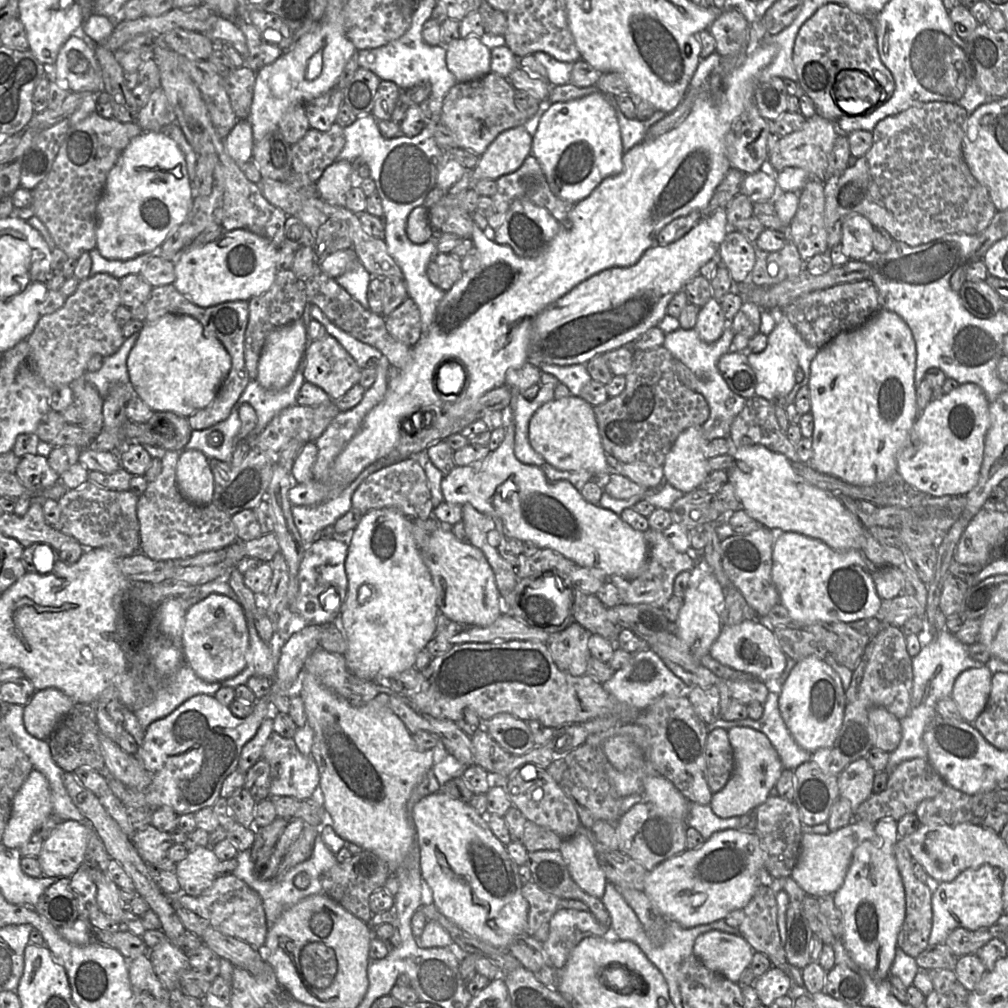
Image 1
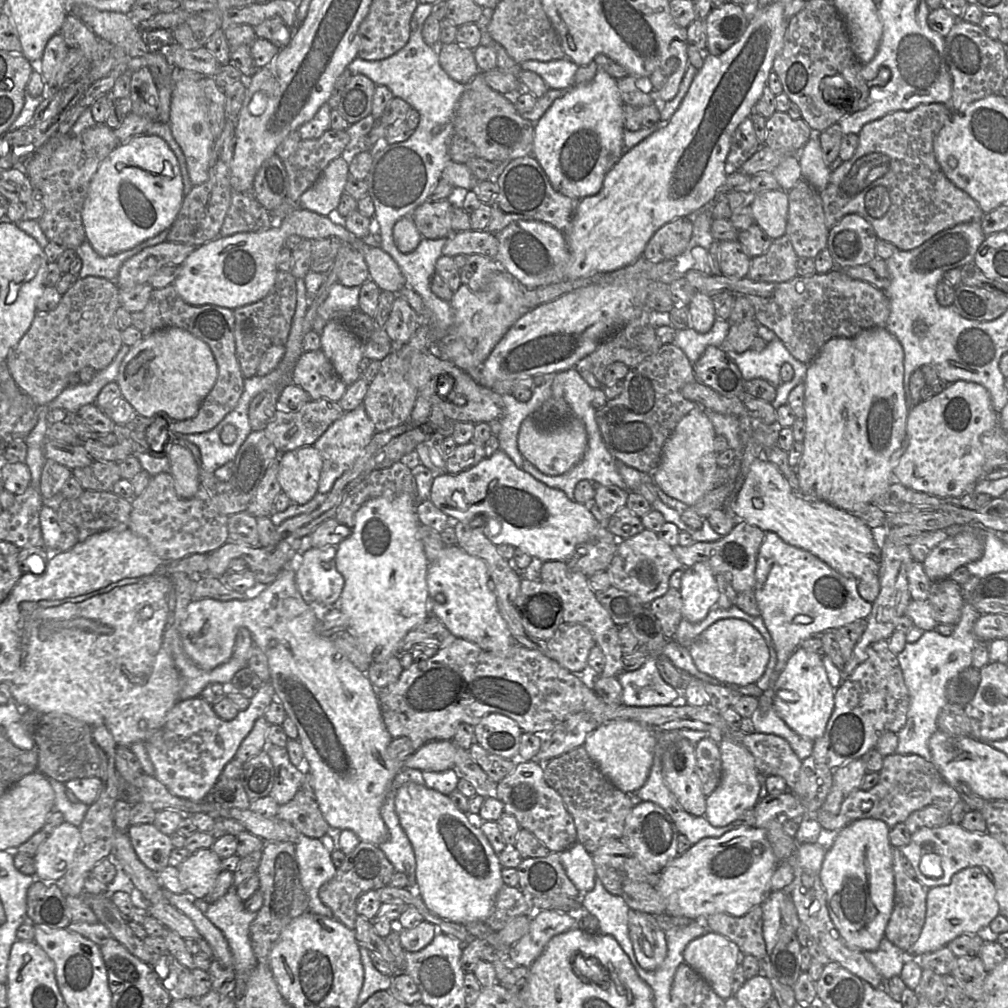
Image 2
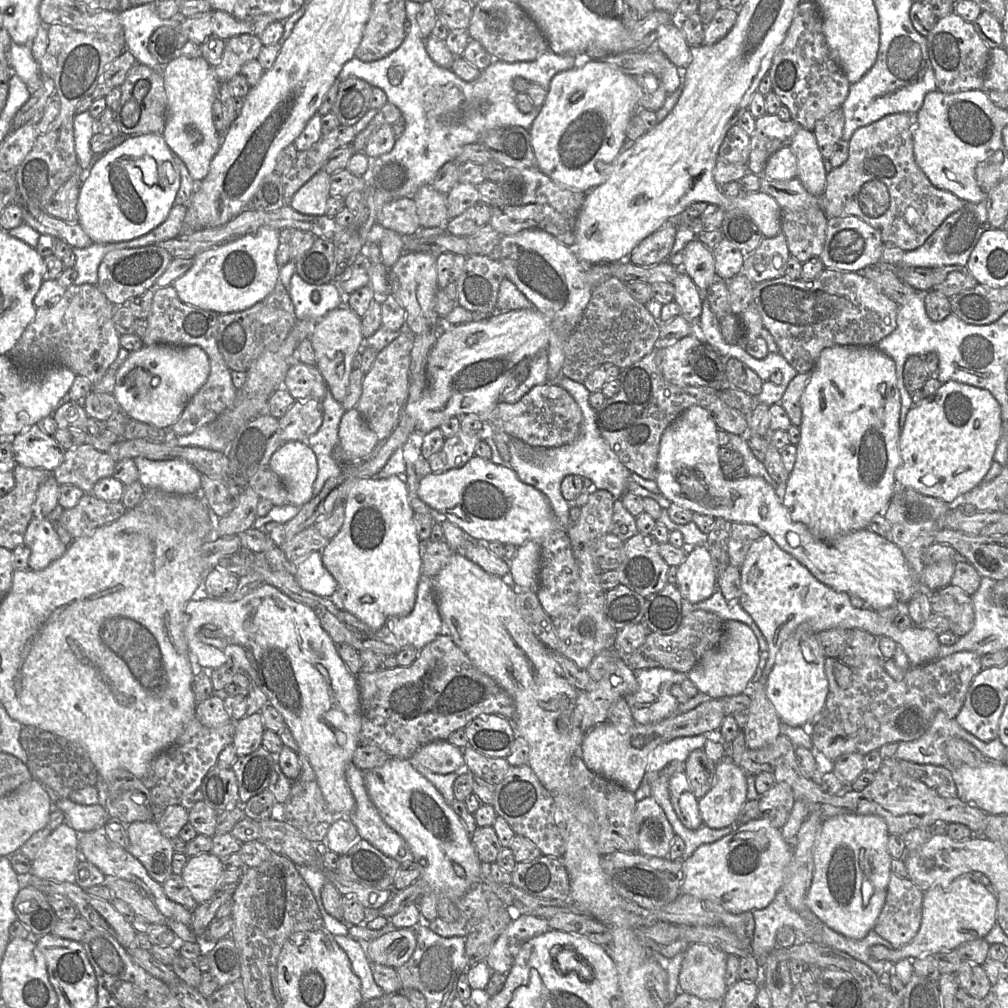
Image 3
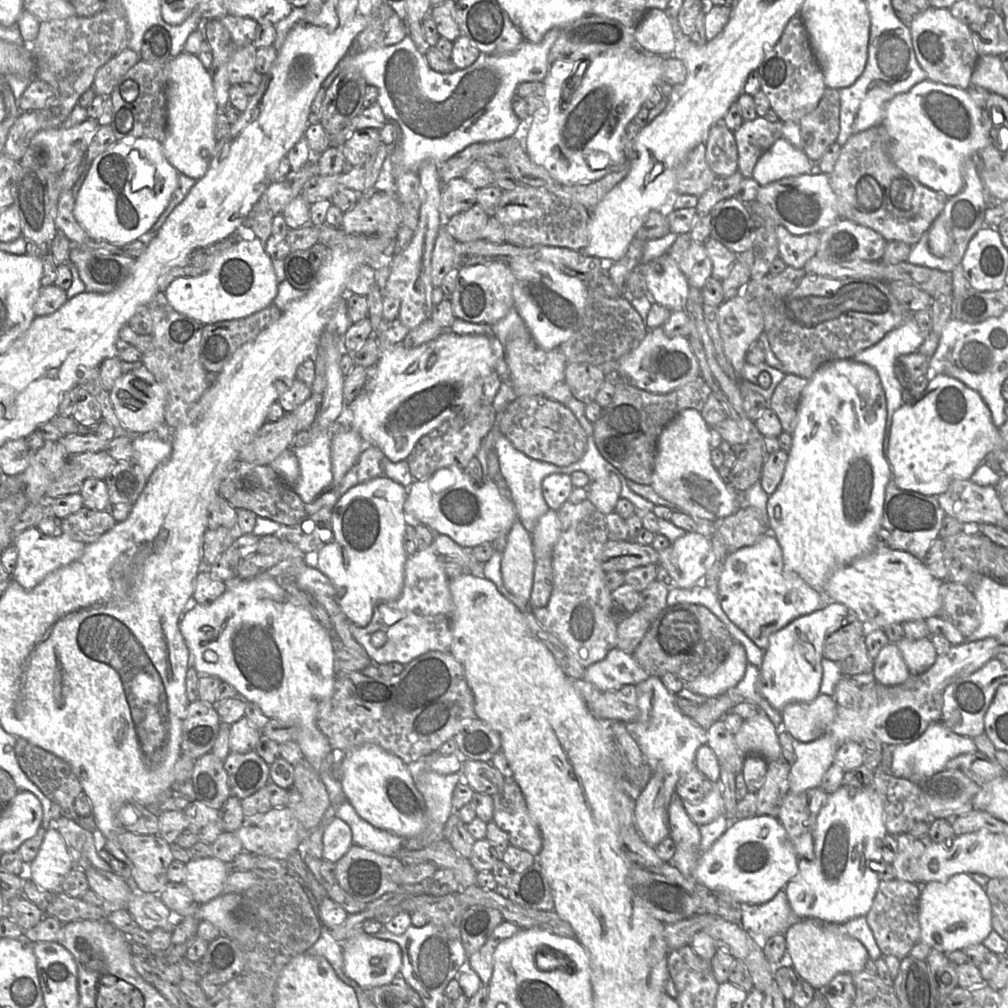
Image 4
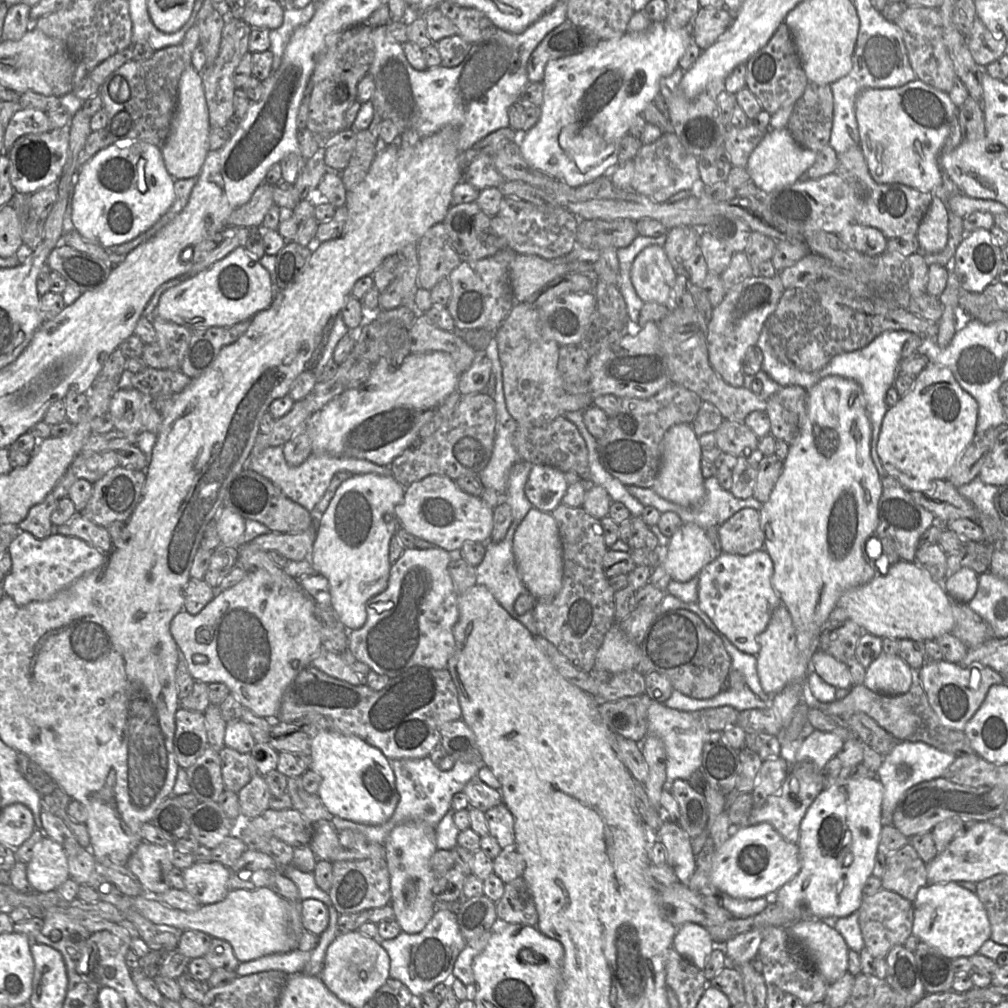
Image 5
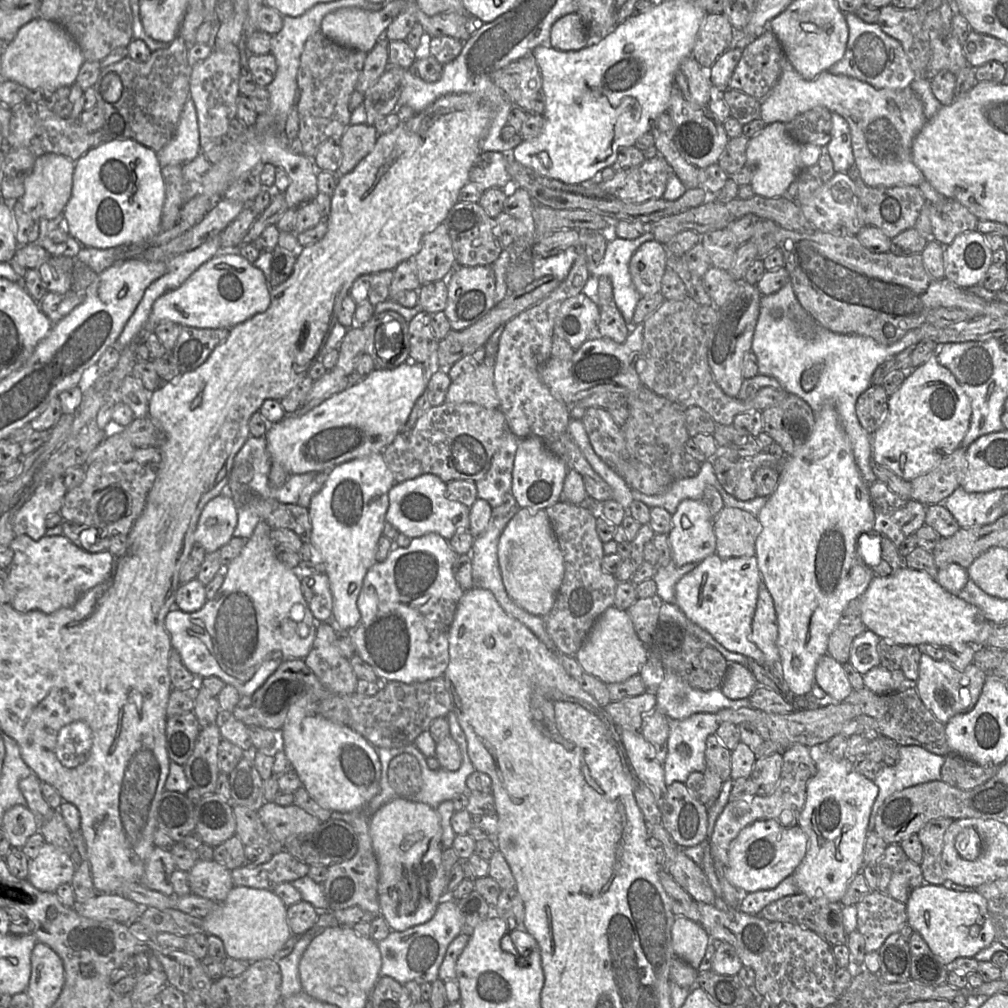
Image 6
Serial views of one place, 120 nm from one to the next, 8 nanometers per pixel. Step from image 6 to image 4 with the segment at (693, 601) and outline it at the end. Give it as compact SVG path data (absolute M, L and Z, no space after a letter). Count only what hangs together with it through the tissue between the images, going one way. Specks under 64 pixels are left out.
M769 532L755 544L727 555L717 597L730 621L763 650L763 654L771 634L800 616L821 610L831 601L824 592L814 590L795 572L784 570L782 550Z

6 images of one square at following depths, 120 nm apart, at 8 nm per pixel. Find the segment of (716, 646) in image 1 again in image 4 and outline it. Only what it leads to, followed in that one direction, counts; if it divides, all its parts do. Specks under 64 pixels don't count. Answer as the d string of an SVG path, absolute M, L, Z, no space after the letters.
M733 641L727 658L713 673L698 676L686 683L685 688L708 698L719 696L740 682L747 664L745 648Z

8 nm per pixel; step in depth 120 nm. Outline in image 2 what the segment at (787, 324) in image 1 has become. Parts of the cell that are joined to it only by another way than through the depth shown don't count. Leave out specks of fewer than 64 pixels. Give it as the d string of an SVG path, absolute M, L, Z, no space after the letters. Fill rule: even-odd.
M778 338L768 342L761 352L752 349L736 352L726 339L718 347L735 362L744 380L762 378L775 387L791 380L794 383L804 383L808 364L794 358ZM783 364L790 364L794 371L792 379L787 382L783 382L780 377L780 368Z

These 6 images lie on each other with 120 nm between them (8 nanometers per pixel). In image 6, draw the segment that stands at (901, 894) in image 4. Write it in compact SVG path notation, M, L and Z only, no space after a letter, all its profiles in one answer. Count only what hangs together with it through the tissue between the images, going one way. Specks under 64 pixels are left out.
M878 889L869 892L857 905L857 930L865 941L867 952L878 952L885 940L894 933L900 932L907 922L906 905L883 893Z

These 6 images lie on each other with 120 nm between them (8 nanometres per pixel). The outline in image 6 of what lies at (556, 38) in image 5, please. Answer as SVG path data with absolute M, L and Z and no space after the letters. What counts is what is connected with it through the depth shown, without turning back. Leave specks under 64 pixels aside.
M529 55L496 70L492 74L492 80L507 93L515 106L518 106L527 113L533 113L531 111L533 101L542 88L541 71L534 57Z

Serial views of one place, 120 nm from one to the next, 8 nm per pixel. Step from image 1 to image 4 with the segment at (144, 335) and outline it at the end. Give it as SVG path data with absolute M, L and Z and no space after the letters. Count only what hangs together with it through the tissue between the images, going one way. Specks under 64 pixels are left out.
M145 365L123 373L110 391L110 400L124 430L130 435L142 435L165 422L166 391Z

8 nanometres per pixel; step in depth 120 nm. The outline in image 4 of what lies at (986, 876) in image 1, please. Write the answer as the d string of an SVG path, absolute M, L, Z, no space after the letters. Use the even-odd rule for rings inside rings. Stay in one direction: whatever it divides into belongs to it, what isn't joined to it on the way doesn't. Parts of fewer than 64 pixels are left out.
M960 873L946 882L921 886L919 901L919 941L943 953L982 943L993 930L991 903L985 890L969 874ZM801 919L788 928L784 934L790 965L799 978L807 981L816 991L838 974L853 974L862 971L869 959L868 951L861 942L846 934L829 930L826 925L830 924L835 923Z

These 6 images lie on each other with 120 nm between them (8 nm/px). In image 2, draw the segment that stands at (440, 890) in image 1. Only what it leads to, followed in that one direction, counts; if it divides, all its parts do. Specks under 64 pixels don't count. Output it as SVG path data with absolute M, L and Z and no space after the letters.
M413 782L397 789L394 803L399 823L414 850L416 890L426 907L456 924L485 921L504 882L498 854L475 817L460 811L449 796Z

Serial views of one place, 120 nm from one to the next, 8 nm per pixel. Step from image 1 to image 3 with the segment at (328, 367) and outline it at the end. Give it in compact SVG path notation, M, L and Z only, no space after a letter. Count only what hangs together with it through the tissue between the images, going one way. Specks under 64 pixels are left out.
M293 362L285 374L283 387L296 400L322 400L328 392L325 380L316 365Z

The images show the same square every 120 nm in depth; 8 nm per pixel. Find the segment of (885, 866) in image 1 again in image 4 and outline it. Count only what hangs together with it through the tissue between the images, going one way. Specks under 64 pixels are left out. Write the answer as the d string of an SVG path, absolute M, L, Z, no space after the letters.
M843 784L829 794L816 819L814 857L812 860L799 859L799 872L784 888L794 913L800 919L815 919L835 924L843 924L861 916L865 917L873 904L880 884L877 866L882 862L882 841L887 834L882 800L871 786L851 788Z

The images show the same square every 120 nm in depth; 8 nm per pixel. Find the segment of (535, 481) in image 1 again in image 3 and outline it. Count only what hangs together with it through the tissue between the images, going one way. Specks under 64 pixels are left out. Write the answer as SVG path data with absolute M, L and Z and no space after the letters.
M473 456L462 467L425 475L420 479L417 493L425 504L481 543L498 541L519 547L528 541L536 541L541 546L541 541L551 532L564 529L559 526L545 494L523 483L512 468L477 456Z

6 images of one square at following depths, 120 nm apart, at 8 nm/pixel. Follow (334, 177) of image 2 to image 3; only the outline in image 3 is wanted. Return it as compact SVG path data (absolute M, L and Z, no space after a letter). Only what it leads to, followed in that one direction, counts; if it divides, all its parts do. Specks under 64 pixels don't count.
M321 170L295 193L290 206L302 214L326 215L329 188L330 174Z

